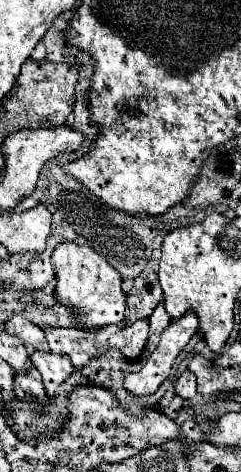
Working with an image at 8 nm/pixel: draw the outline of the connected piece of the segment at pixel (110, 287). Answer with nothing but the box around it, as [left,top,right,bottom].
[51,242,127,328]

